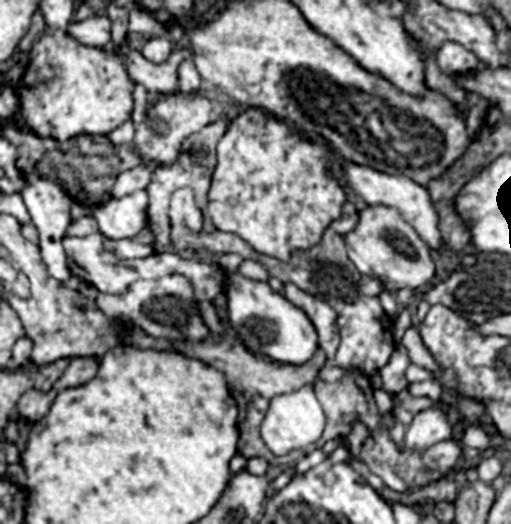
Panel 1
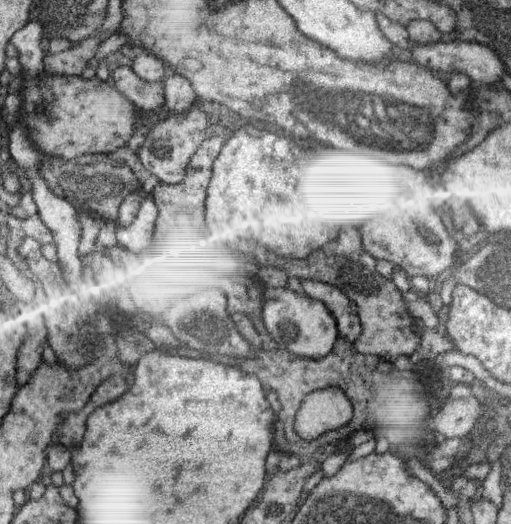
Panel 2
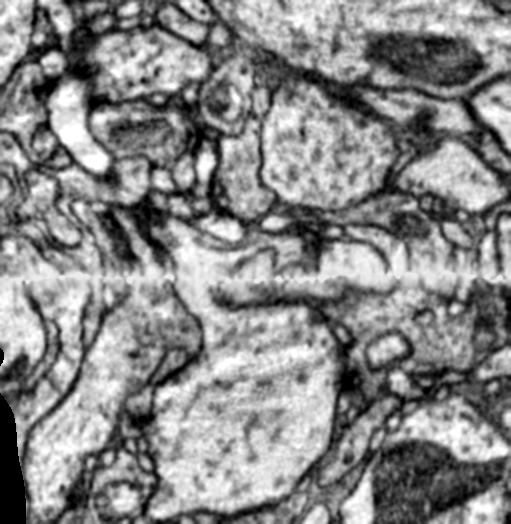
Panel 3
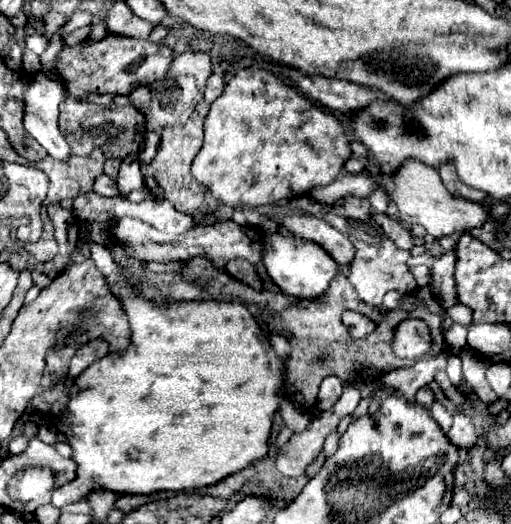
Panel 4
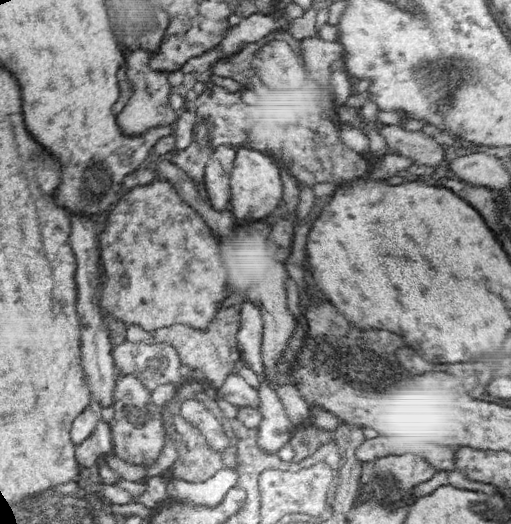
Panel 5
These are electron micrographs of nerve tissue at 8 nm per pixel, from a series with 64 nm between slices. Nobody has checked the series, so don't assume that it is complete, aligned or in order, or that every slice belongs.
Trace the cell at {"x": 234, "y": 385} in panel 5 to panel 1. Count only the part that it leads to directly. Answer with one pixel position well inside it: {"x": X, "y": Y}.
{"x": 135, "y": 180}

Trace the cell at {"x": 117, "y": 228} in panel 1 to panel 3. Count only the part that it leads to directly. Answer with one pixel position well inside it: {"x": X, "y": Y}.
{"x": 207, "y": 158}

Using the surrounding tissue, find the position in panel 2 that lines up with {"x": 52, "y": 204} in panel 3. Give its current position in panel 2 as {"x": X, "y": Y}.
{"x": 15, "y": 252}

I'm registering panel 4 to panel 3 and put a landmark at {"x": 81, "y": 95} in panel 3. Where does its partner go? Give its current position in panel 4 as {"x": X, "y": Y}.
{"x": 43, "y": 96}

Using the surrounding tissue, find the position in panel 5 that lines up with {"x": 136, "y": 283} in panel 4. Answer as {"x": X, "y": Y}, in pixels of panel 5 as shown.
{"x": 324, "y": 343}

